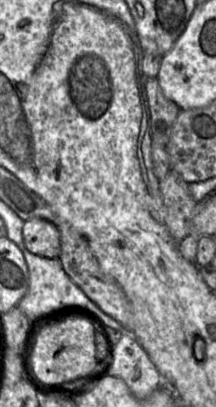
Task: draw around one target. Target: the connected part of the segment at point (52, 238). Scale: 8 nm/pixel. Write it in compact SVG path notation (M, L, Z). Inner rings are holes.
M44 219L24 221L22 235L24 244L31 253L46 258L59 258L60 232L52 222Z

